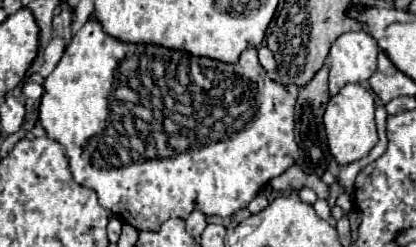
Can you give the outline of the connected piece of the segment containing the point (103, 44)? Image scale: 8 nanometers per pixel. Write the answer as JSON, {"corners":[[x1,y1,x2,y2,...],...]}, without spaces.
{"corners":[[90,19,68,43,60,63,44,81,44,95,40,101,40,125,46,129,46,135,58,141,68,157,68,165,76,183,94,189,98,193,98,201,104,209,116,215,122,223,132,225,138,231,158,231,164,221,170,217,186,219,192,211,202,211,206,215,230,217,238,209,248,207,248,203,268,185,270,179,282,175,288,167,292,167,298,159,298,145,294,139,294,97,284,89,284,85,272,81,268,73,262,69,256,57,256,49,250,47,240,55,236,65,226,65,212,59,192,57,184,51,164,49,156,45,132,45,118,41,106,35,96,19]]}

